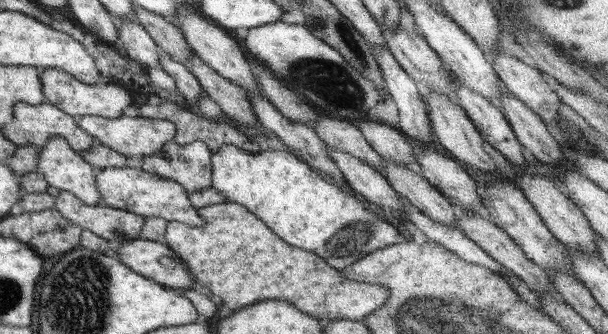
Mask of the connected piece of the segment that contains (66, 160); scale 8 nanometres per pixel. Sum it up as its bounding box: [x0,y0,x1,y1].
[36,136,102,206]

